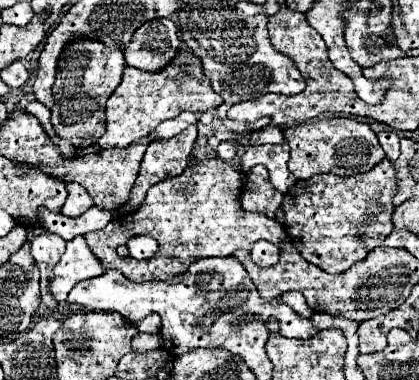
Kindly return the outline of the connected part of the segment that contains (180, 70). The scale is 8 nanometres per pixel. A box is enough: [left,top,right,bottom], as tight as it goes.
[98,50,222,150]

